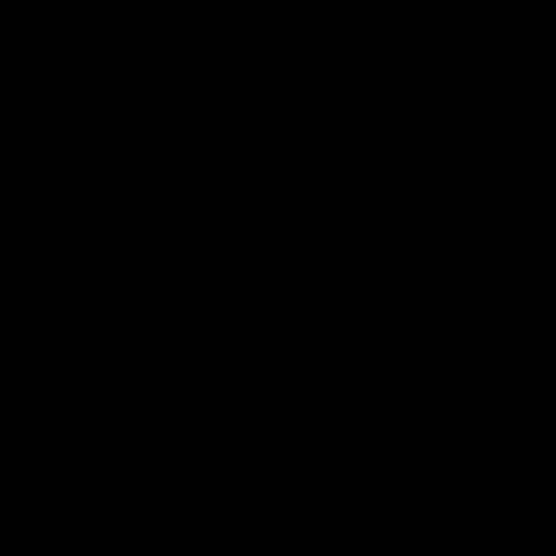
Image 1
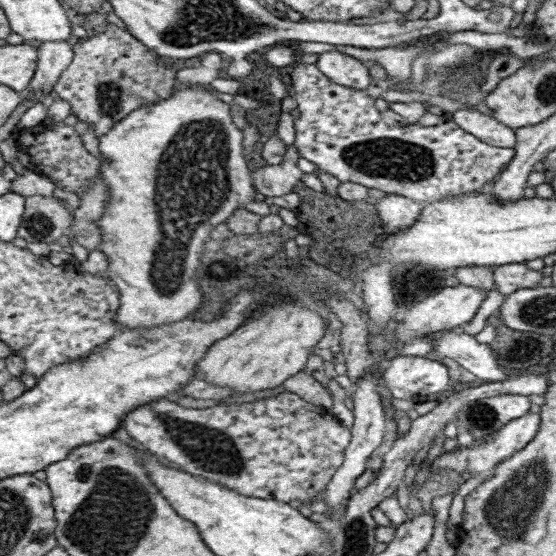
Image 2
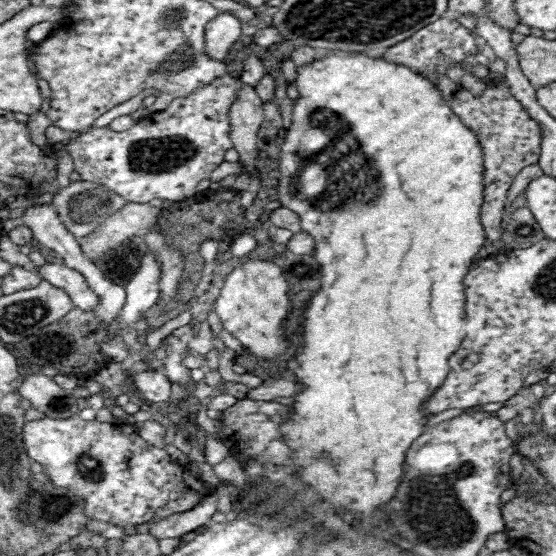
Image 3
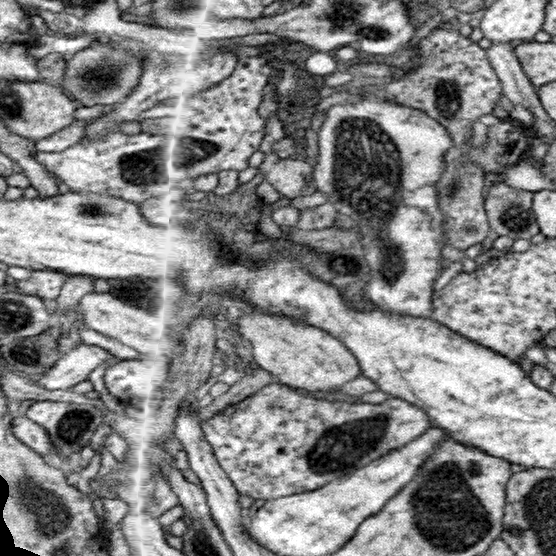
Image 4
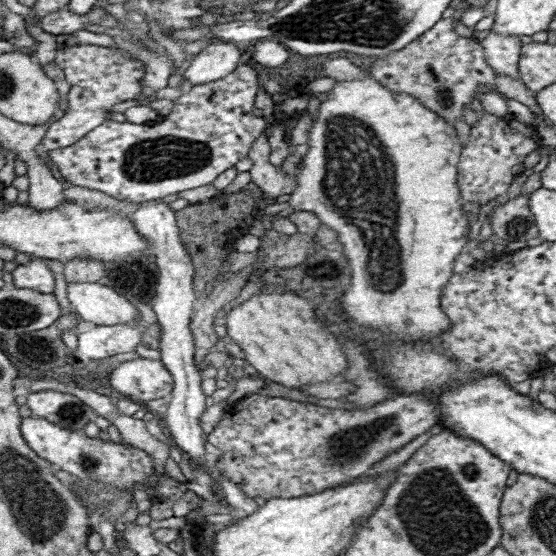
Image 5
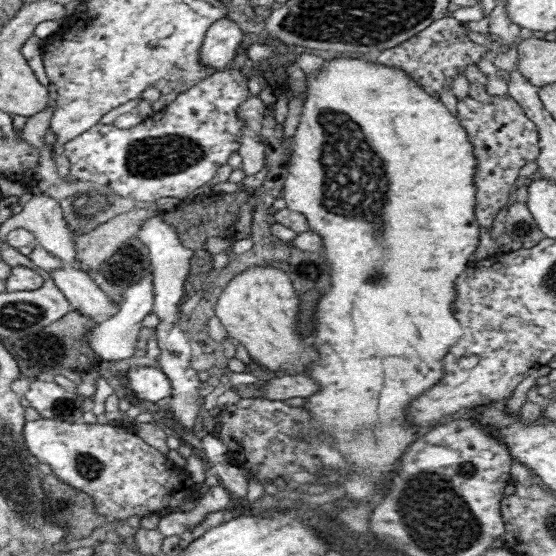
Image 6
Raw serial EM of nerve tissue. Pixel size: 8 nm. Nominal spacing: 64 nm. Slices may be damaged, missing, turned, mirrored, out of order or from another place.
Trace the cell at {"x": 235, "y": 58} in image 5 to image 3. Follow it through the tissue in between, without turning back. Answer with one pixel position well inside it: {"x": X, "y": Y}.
{"x": 221, "y": 34}

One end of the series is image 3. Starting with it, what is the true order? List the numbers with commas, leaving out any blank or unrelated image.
3, 6, 5, 2, 4

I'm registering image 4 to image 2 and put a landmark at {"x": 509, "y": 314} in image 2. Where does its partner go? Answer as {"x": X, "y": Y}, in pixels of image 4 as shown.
{"x": 46, "y": 319}

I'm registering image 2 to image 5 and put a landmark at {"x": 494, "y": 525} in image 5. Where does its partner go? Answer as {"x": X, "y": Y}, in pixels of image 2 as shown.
{"x": 61, "y": 525}

